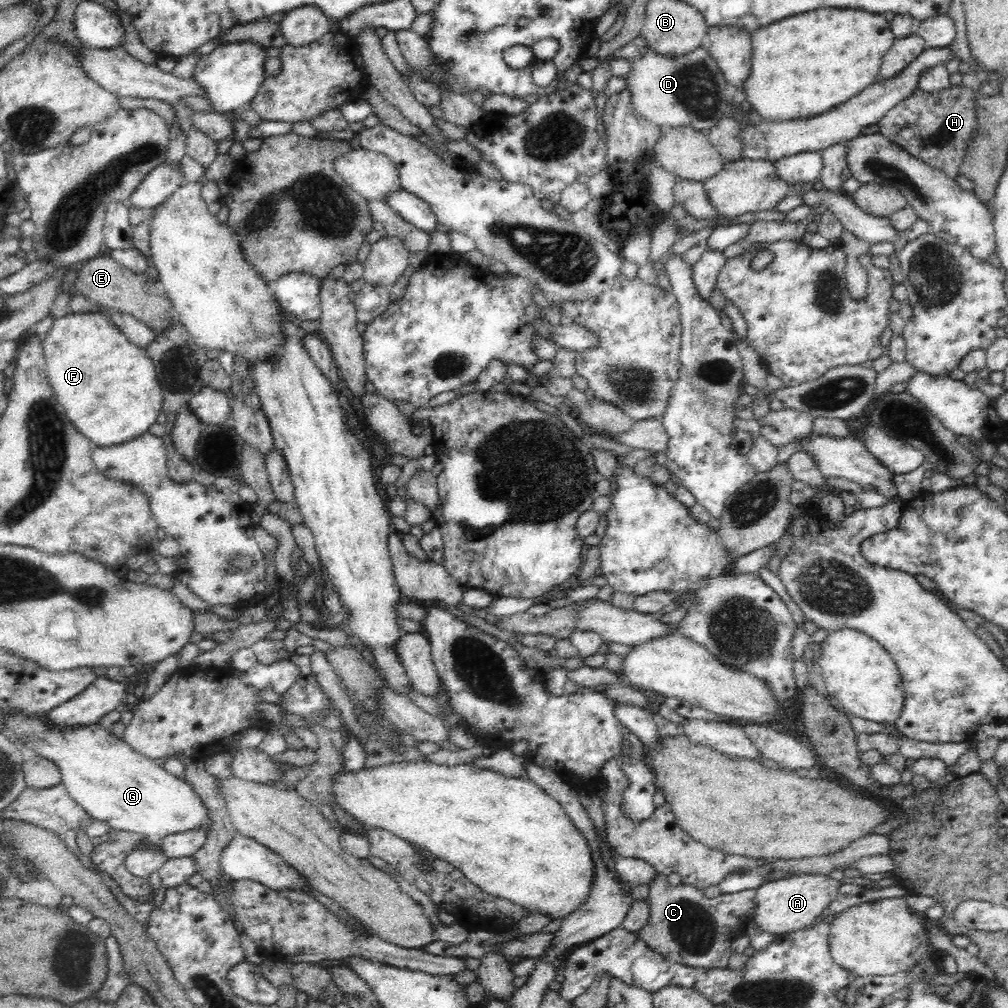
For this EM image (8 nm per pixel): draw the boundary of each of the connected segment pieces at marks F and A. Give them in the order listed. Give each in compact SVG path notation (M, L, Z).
M68 313L66 316L53 320L53 326L47 332L47 336L43 341L43 351L45 356L45 372L52 387L56 400L64 407L66 415L72 420L72 424L82 432L87 439L93 444L93 447L107 447L110 445L125 443L126 441L138 438L141 434L148 432L148 428L156 422L158 414L163 408L163 392L160 386L161 382L158 379L155 364L146 352L145 348L140 348L138 345L132 344L128 337L106 319L102 313Z
M798 873L798 876L766 881L755 892L756 907L752 920L756 922L760 930L776 936L808 928L812 921L832 904L840 885L839 880L820 873Z

